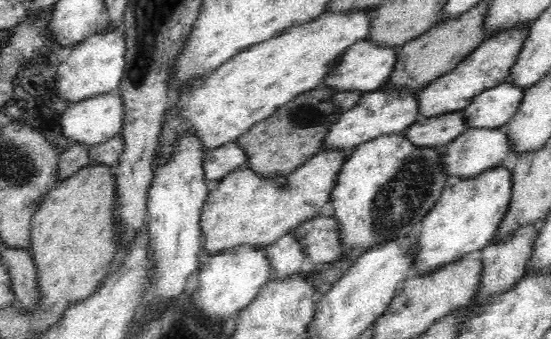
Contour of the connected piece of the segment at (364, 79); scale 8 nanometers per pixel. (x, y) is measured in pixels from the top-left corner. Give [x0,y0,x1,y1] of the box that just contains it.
[322,38,398,92]

